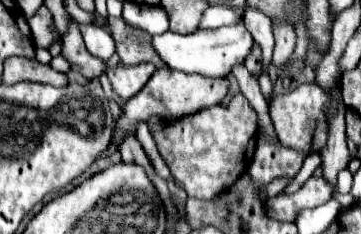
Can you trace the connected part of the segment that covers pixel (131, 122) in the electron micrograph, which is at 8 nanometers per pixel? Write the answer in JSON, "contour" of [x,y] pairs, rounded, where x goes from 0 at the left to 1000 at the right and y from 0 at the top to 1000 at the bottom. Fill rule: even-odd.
{"contour":[[[435,295],[424,312],[424,329],[407,346],[407,363],[335,457],[335,491],[319,517],[307,620],[269,679],[313,662],[330,637],[330,611],[352,577],[374,577],[380,526],[407,526],[407,509],[418,509],[418,500],[435,500],[457,526],[474,526],[485,509],[507,509],[518,491],[535,491],[535,474],[557,474],[568,457],[601,449],[629,406],[629,363],[634,363],[629,338],[584,338],[584,329],[562,329],[562,321],[518,321],[507,303]]]}

